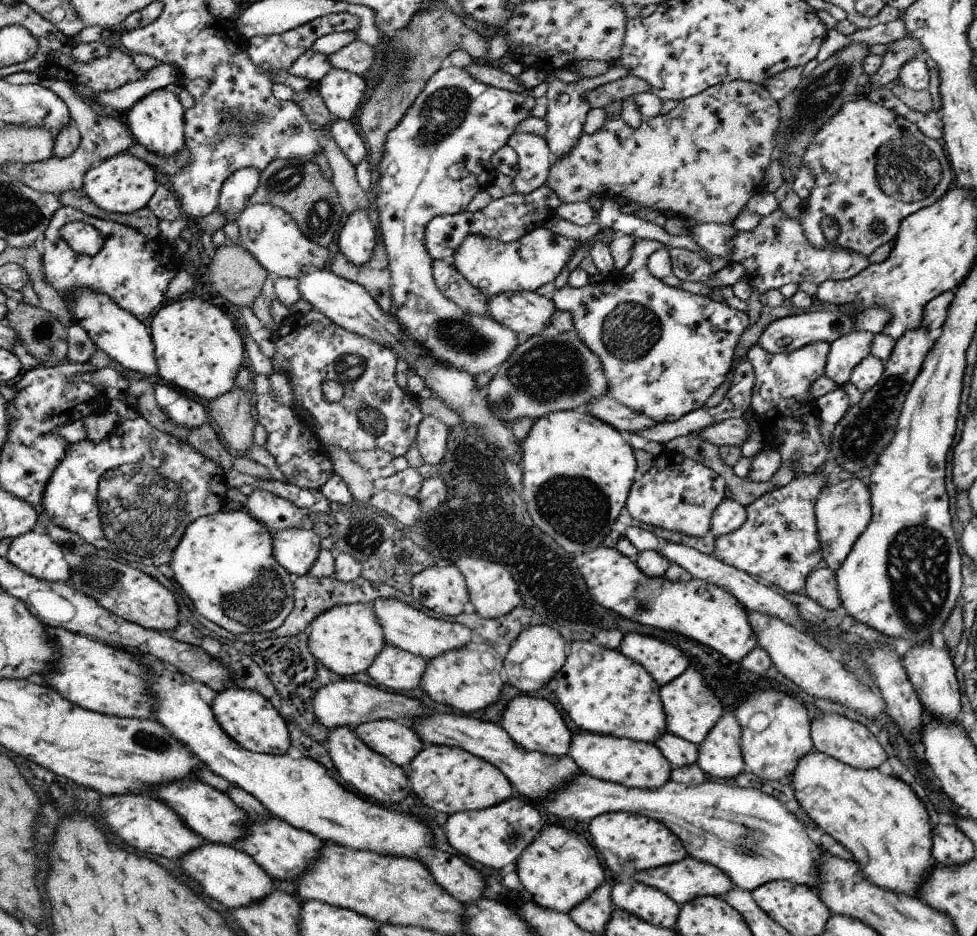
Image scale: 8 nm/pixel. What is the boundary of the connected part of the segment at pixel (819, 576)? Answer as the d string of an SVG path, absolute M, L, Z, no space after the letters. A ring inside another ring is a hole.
M826 564L816 566L806 577L803 592L825 609L832 610L841 605L835 572Z

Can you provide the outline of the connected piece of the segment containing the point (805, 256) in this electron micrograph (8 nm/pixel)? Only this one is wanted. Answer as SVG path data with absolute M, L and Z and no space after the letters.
M780 207L770 214L763 216L758 221L758 226L754 230L738 231L732 239L734 252L730 256L730 260L743 264L747 270L748 281L754 282L754 286L762 294L770 289L779 290L781 286L788 283L802 284L804 281L814 282L819 285L824 281L841 281L856 276L861 270L864 270L871 262L868 257L857 252L848 252L838 247L815 247L805 237L803 232L803 224L800 218L787 216Z

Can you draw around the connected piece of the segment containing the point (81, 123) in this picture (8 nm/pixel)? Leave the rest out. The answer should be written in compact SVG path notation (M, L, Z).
M42 79L40 83L43 87L48 87L51 91L55 91L70 107L71 118L78 124L79 133L83 134L83 142L74 153L65 159L50 157L43 161L31 163L6 163L1 169L18 182L38 192L55 194L58 197L67 190L83 188L83 178L88 169L95 167L105 159L124 153L136 143L136 140L135 136L128 130L128 127L120 121L121 118L118 113L99 115L92 110L92 107L86 101L83 101L80 94L67 82L58 79Z

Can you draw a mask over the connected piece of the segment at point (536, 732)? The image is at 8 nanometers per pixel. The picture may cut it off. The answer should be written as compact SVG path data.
M526 693L514 697L507 704L502 714L501 727L522 749L552 756L566 755L573 735L552 702L544 697Z

